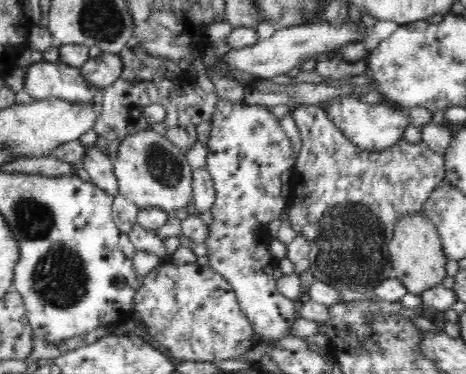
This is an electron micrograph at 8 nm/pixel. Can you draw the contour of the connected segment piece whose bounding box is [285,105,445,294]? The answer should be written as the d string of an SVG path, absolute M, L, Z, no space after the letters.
M320 105L298 107L289 115L292 116L292 120L294 120L296 127L298 127L298 134L300 134L302 145L299 155L297 156L296 164L294 164L294 168L290 170L291 178L286 188L285 198L289 205L289 220L291 220L291 226L295 234L302 233L302 235L306 236L306 239L310 241L310 246L312 246L312 250L310 249L309 270L312 272L314 278L338 291L354 290L360 292L360 294L364 294L365 291L372 293L383 280L394 276L388 243L391 241L396 221L400 216L406 213L422 211L422 206L424 202L428 200L428 196L430 196L432 190L445 178L444 157L434 152L424 141L412 143L406 141L404 138L397 140L394 144L391 144L388 148L381 151L367 151L358 148L356 144L350 142L342 132L336 129L334 121L330 119L330 116L325 113L325 110L322 109Z

